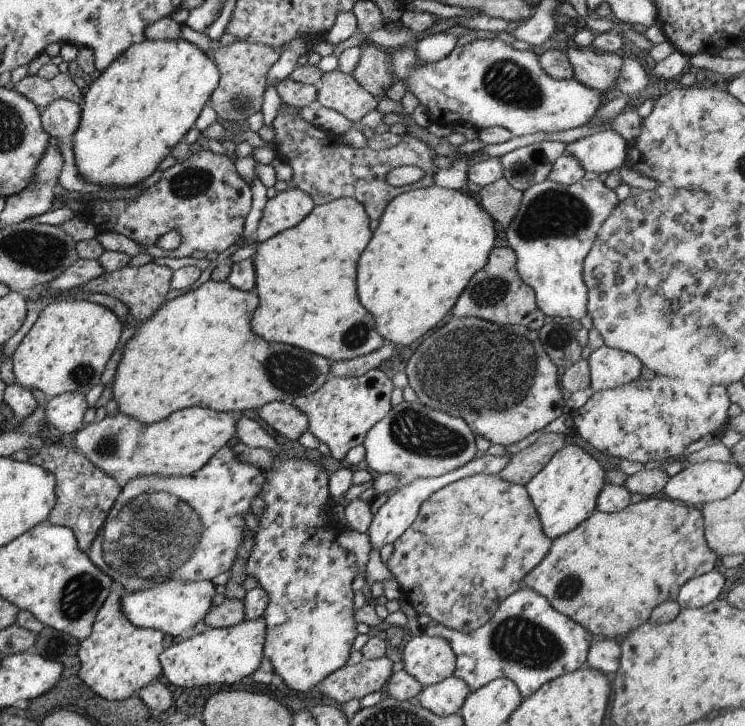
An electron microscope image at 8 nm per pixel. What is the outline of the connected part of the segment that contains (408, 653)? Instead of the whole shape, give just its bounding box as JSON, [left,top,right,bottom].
[402,631,455,687]

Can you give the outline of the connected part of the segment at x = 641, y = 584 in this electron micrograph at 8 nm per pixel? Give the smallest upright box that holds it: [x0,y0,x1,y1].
[523,497,716,640]

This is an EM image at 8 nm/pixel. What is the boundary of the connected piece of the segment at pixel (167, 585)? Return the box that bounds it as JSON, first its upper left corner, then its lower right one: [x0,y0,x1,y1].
[119,577,215,640]

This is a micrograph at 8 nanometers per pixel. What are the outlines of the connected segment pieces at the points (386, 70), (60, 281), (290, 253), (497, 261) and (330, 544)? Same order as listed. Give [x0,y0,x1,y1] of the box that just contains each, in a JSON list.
[[351,42,393,99],[49,259,105,292],[250,197,385,361],[451,245,544,331],[235,414,356,693]]

